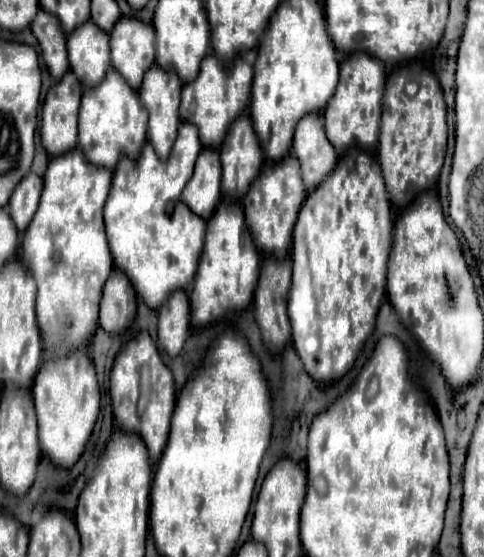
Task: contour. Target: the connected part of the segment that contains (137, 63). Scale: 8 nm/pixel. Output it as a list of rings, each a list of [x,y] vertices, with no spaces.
[[[120,17],[110,31],[112,67],[138,89],[144,71],[154,63],[154,27],[136,17]]]

